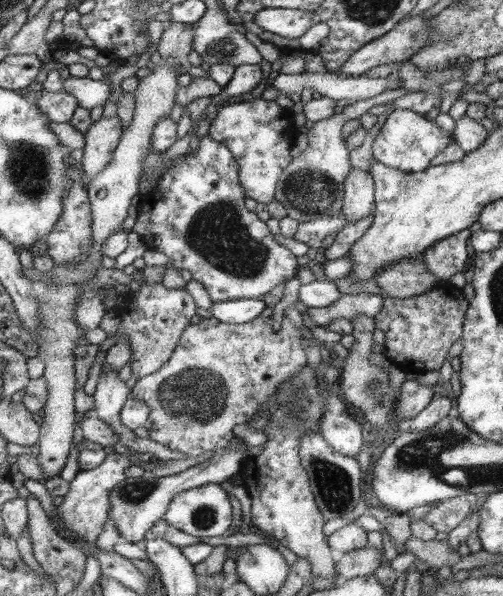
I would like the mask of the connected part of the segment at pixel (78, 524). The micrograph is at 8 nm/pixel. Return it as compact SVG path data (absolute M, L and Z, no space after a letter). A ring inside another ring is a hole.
M133 451L134 455L125 456L118 453L107 455L107 458L95 469L80 471L73 481L63 503L57 507L57 514L62 523L76 535L82 537L88 543L95 543L99 534L104 530L105 522L111 519L112 497L108 494L115 489L119 483L125 481L125 469L137 465L141 460L151 459L149 456L143 456ZM140 455L140 460L139 460Z

